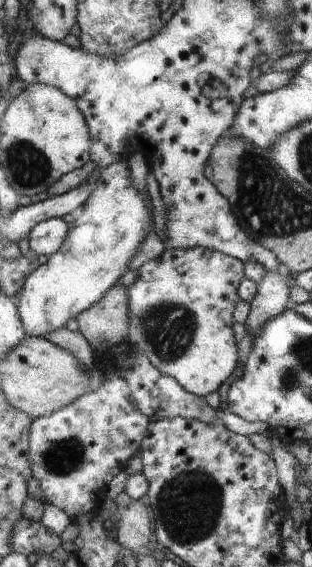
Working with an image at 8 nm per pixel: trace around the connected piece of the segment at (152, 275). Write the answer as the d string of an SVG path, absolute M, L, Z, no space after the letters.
M167 249L139 268L139 278L129 288L129 338L161 374L173 377L188 392L208 396L216 392L238 364L238 350L232 332L232 312L238 303L238 284L245 270L242 262L219 251L202 249Z

